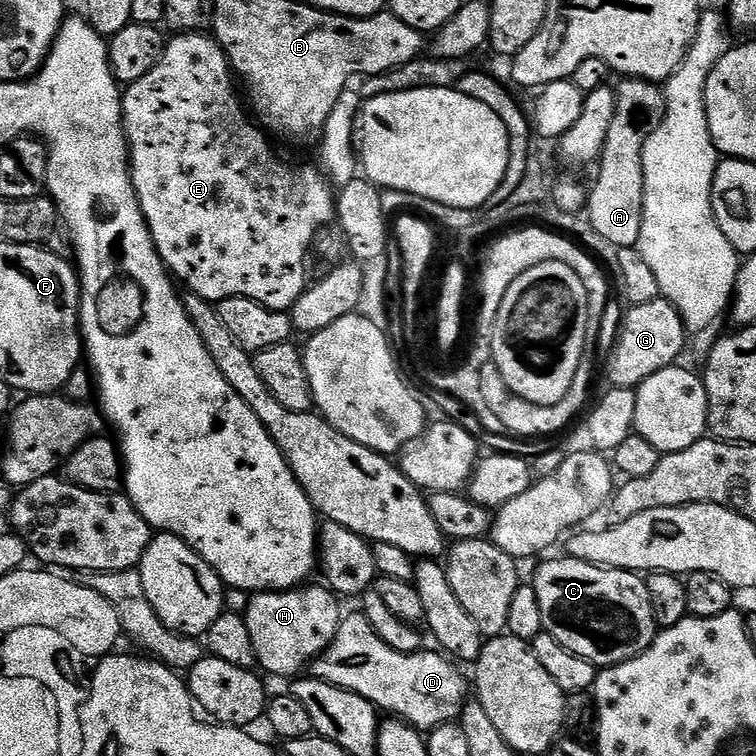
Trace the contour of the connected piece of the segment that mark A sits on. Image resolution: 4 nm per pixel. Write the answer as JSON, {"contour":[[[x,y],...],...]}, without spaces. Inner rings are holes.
{"contour":[[[624,78],[619,81],[620,85],[615,85],[614,91],[616,93],[616,109],[614,110],[614,122],[610,122],[610,130],[606,130],[606,142],[600,151],[600,158],[598,167],[595,169],[596,181],[593,182],[592,188],[590,184],[590,191],[588,192],[588,203],[586,205],[587,223],[599,235],[606,240],[607,243],[612,243],[616,248],[636,248],[640,243],[640,235],[642,234],[642,218],[644,217],[644,175],[642,174],[642,154],[646,142],[650,138],[650,134],[654,134],[654,130],[658,130],[658,126],[664,120],[664,94],[659,83],[650,80],[638,80],[635,78]]]}

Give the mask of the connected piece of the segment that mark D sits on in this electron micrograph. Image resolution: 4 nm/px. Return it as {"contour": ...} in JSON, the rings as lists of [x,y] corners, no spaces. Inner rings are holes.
{"contour":[[[356,610],[349,616],[347,613],[341,619],[338,634],[334,634],[334,642],[330,642],[330,646],[326,646],[323,654],[312,661],[310,672],[317,680],[325,680],[327,684],[345,688],[366,698],[371,704],[375,704],[381,713],[388,712],[384,714],[391,714],[393,717],[404,720],[413,728],[431,730],[443,724],[459,721],[460,712],[466,703],[470,688],[469,685],[468,688],[464,685],[464,676],[455,667],[459,668],[447,655],[436,650],[433,652],[427,652],[427,650],[399,652],[386,646],[386,642],[378,638],[374,626],[370,626],[363,611]]]}

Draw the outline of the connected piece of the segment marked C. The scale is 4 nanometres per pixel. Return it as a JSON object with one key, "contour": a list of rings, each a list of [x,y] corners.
{"contour":[[[567,554],[561,556],[561,560],[546,561],[537,570],[534,579],[544,631],[566,646],[566,650],[586,658],[586,662],[590,662],[597,670],[612,668],[615,664],[642,655],[654,642],[658,631],[645,577],[634,572],[624,572],[621,568],[600,568],[585,560],[575,560]]]}

